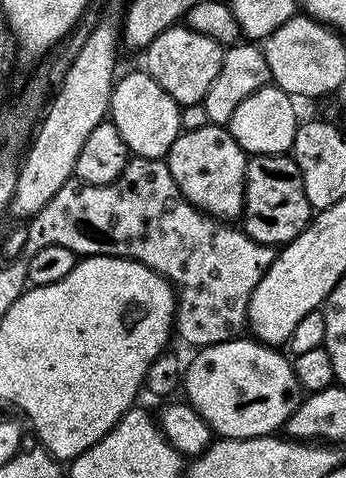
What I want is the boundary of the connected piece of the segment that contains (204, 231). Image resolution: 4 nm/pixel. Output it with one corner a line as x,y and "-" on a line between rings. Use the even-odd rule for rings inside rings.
134,156
127,159
122,175
110,184
104,186
92,186
91,184
83,184
81,182
71,182
60,186
60,190
56,190
52,202
48,202
48,206
44,206
44,210
40,210
32,217
29,217
28,227
26,228
26,252
31,253
36,250
44,250
44,246
64,246
68,250
72,250
79,257
87,256
125,256
127,260
135,260
144,266
148,266
156,274
165,276
170,282
170,287
176,293
176,303
174,306
174,328
176,336
183,340
186,344
191,344
191,349
197,350
207,348
213,344
219,344
225,340
233,340
239,335
241,328
247,327
246,311
248,310
248,302
252,298
252,292
256,290
256,286
260,286
260,278
264,278
264,274
268,270
268,266
272,266
276,252
271,245
258,244
253,238
246,235
241,227
235,226
230,222
216,220
212,216
207,216
205,212
201,212
199,208
194,208
180,194
180,190
176,186
176,182
172,182
172,174
168,170
165,159
149,160
143,156

